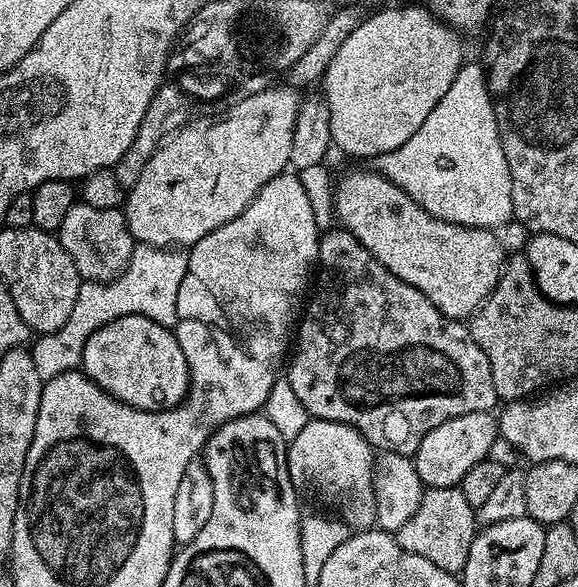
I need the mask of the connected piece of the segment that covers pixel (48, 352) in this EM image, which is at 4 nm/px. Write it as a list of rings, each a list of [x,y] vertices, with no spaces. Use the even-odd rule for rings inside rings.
[[[138,244],[129,257],[129,265],[110,283],[80,282],[77,301],[65,325],[48,335],[39,335],[36,343],[30,344],[29,350],[33,365],[37,365],[37,373],[46,381],[66,371],[76,370],[83,358],[88,337],[97,333],[101,325],[117,317],[144,315],[162,327],[174,328],[179,319],[177,289],[181,289],[181,281],[188,278],[188,275],[189,255],[186,250]]]

